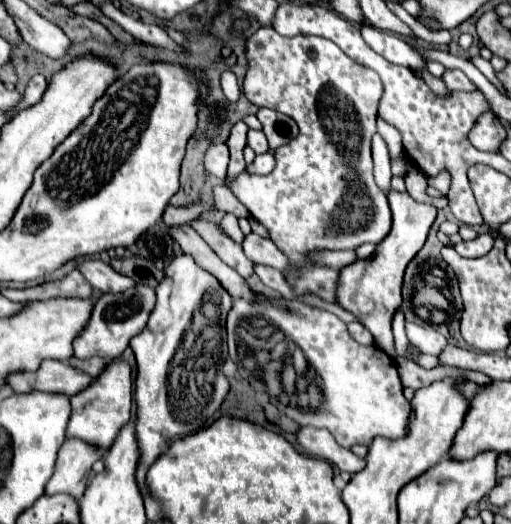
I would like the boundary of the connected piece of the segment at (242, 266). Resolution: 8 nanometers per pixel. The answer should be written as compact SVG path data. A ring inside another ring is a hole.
M194 220L192 226L198 230L198 234L210 244L210 248L228 264L232 266L238 274L242 274L244 278L254 274L254 264L244 256L242 246L236 244L234 240L230 240L220 228L218 224L206 222L206 220Z

